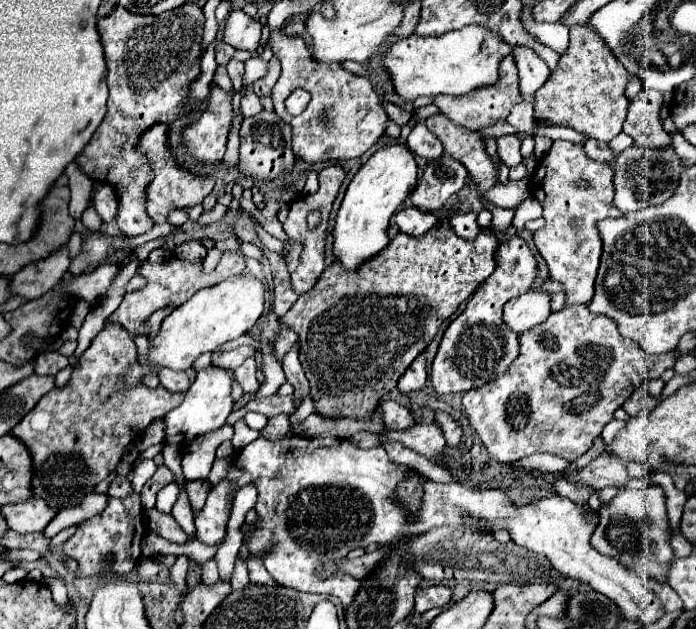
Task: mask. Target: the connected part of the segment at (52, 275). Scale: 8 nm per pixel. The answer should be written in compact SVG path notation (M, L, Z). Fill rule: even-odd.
M63 247L51 257L31 263L23 267L17 275L13 275L9 281L9 291L27 301L39 299L63 279L67 269L69 269L69 251L67 247Z

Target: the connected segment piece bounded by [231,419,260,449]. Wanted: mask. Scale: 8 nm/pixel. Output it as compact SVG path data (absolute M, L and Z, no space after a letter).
M240 419L233 425L234 435L231 439L232 445L235 449L241 449L251 441L254 441L260 436L260 433L249 429L244 419Z

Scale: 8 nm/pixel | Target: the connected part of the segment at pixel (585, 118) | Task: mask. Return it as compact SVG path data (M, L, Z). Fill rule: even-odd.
M589 25L571 27L571 45L559 59L559 69L549 75L545 85L535 95L535 121L571 127L583 133L587 139L611 141L621 133L625 121L625 109L629 99L625 97L625 85L631 75L613 59L613 53L589 31Z

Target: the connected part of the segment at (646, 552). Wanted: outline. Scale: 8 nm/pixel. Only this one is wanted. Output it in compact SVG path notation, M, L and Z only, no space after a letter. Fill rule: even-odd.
M649 487L645 491L619 489L617 497L607 503L601 511L601 521L591 535L591 547L603 555L621 559L627 567L633 567L639 573L655 577L659 583L665 583L665 567L673 559L673 549L669 545L671 533L667 531L669 519L665 509L665 493L661 487Z

